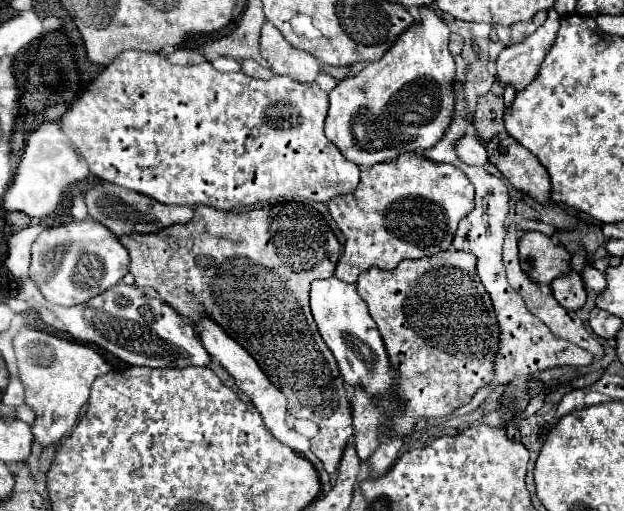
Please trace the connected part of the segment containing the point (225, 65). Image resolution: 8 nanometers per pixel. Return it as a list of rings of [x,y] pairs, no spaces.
[[[218,58],[212,62],[212,66],[218,72],[238,72],[240,70],[240,64],[234,58]]]

